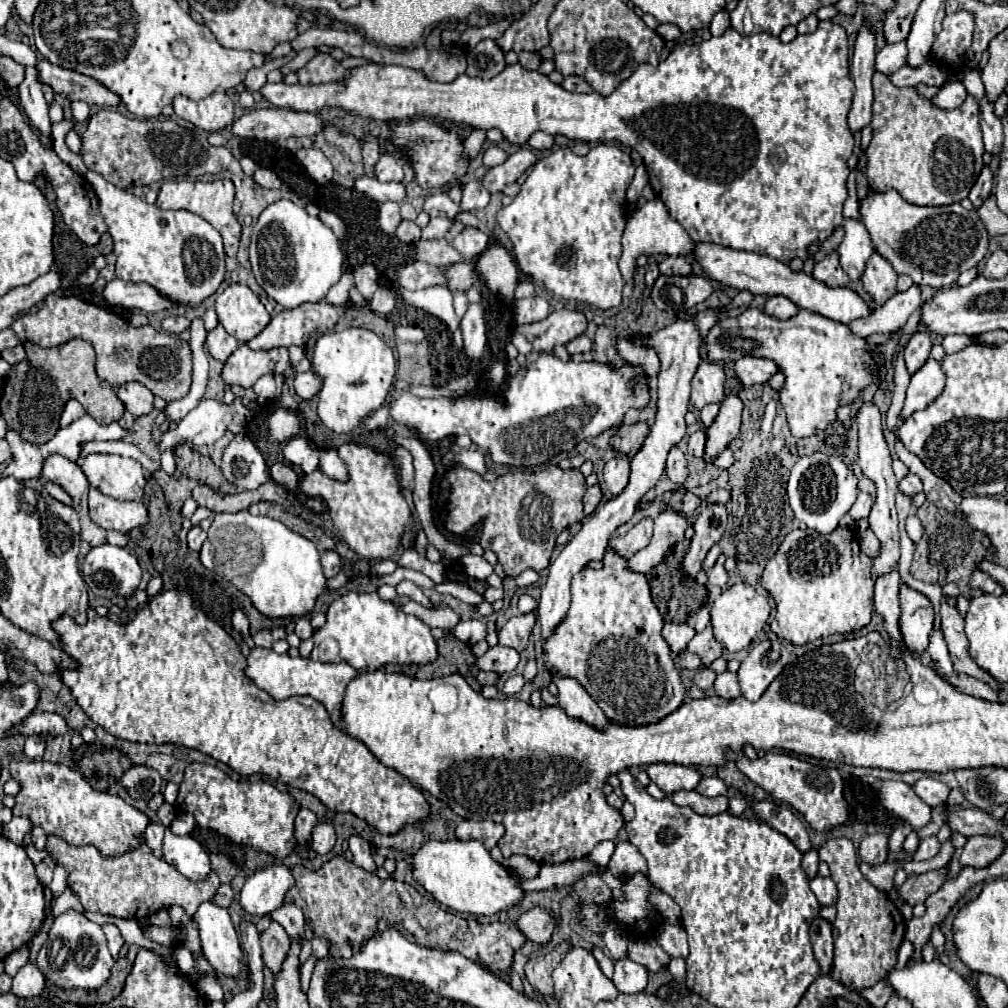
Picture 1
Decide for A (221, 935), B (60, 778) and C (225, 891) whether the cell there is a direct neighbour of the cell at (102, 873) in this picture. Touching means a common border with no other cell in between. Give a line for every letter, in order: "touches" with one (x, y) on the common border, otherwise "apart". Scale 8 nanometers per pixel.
A: touches (199, 906)
B: touches (95, 846)
C: touches (215, 892)

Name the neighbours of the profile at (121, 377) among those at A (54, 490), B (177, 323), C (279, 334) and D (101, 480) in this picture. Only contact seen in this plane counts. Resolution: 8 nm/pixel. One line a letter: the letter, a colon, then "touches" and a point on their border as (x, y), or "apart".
A: apart
B: touches (170, 333)
C: apart
D: apart

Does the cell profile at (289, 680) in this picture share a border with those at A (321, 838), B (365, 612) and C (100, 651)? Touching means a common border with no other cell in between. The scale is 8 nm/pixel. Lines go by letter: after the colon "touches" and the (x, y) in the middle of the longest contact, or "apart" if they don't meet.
A: apart
B: touches (336, 661)
C: touches (290, 696)

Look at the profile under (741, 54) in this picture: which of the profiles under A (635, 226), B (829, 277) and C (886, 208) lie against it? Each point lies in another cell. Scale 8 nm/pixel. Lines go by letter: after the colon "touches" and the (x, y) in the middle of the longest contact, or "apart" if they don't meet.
A: touches (674, 219)
B: touches (841, 266)
C: touches (868, 233)

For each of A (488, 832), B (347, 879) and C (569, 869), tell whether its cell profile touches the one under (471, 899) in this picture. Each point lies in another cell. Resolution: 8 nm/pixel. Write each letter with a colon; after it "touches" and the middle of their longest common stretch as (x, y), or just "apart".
A: touches (474, 839)
B: touches (448, 909)
C: touches (521, 886)

